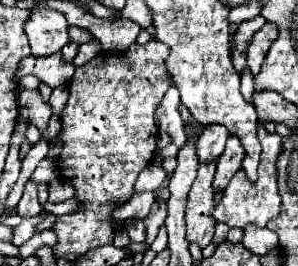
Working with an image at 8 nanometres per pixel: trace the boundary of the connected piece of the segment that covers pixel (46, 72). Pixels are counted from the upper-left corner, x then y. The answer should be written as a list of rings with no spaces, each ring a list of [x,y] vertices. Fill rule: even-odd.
[[[61,53],[43,57],[43,59],[29,55],[27,59],[21,61],[19,73],[17,73],[16,77],[17,79],[21,79],[23,75],[31,74],[38,77],[43,83],[47,83],[47,85],[51,85],[51,87],[57,87],[57,85],[65,83],[65,79],[63,79],[63,75],[61,75],[63,69],[55,69],[55,67],[73,67],[73,63],[61,61]],[[53,73],[59,73],[59,75],[53,75]]]

